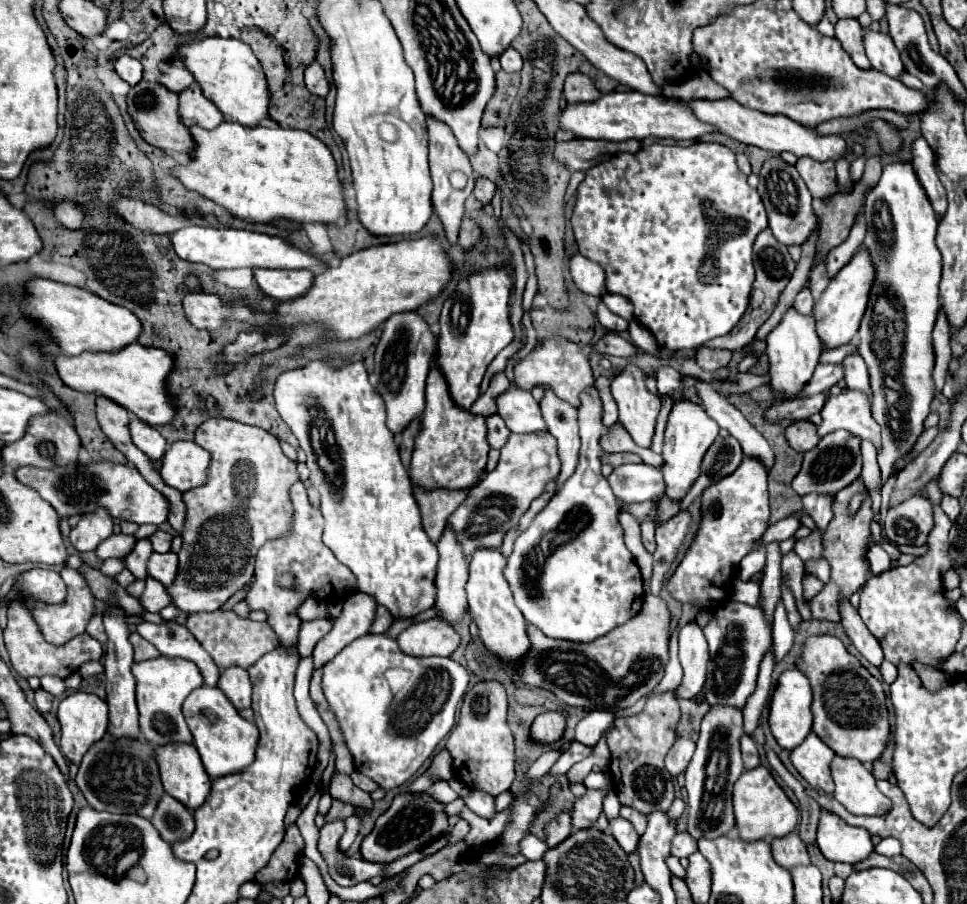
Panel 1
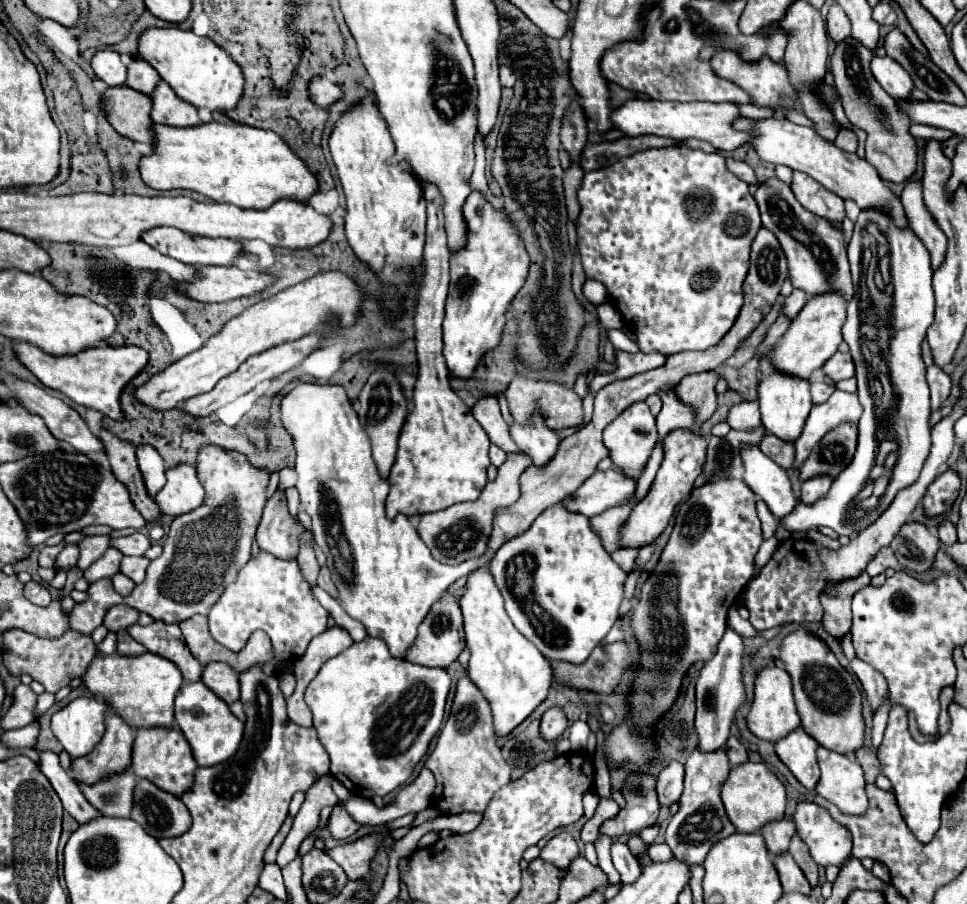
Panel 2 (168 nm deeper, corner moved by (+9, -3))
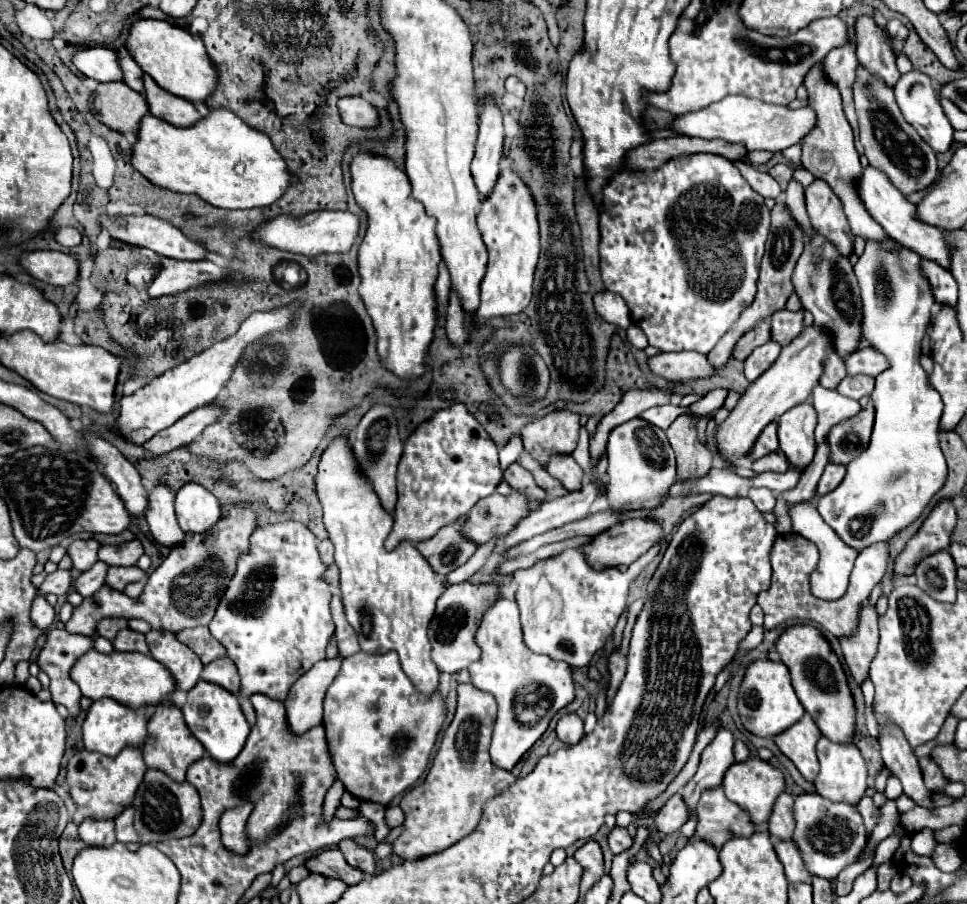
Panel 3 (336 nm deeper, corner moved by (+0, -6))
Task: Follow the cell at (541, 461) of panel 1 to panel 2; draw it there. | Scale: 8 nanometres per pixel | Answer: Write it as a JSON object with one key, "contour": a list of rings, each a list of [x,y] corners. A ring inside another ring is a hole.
{"contour":[[[521,451],[519,453],[507,453],[505,463],[497,469],[497,479],[489,481],[475,501],[457,503],[457,505],[451,505],[447,509],[441,509],[441,511],[421,515],[417,521],[417,533],[425,541],[425,545],[431,549],[433,557],[439,559],[441,563],[447,563],[447,565],[457,565],[457,563],[463,563],[467,559],[481,557],[483,551],[487,549],[487,539],[491,535],[493,519],[495,519],[497,511],[513,505],[515,499],[519,499],[519,495],[521,495],[519,475],[529,465],[533,465],[533,461],[527,453],[521,453]]]}

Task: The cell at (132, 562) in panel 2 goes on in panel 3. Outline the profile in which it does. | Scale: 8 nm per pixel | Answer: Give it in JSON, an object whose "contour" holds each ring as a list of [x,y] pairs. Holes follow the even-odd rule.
{"contour":[[[132,566],[132,568],[108,568],[106,572],[106,586],[124,592],[126,584],[142,580],[144,578],[144,570]]]}

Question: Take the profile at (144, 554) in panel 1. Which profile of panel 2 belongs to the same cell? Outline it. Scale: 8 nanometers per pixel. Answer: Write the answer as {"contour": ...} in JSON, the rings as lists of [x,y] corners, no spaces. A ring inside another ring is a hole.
{"contour":[[[109,549],[103,559],[97,559],[89,569],[85,569],[85,579],[89,583],[97,581],[97,579],[103,579],[103,577],[113,577],[119,573],[121,569],[121,559],[123,559],[123,553],[119,549]]]}

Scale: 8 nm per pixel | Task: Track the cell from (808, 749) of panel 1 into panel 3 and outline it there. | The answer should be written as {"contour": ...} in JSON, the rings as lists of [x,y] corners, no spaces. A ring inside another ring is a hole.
{"contour":[[[806,712],[796,724],[792,724],[790,730],[784,730],[782,734],[774,736],[776,746],[784,756],[788,756],[800,774],[812,782],[816,778],[818,770],[818,758],[816,758],[816,738],[820,738],[820,730],[812,716]]]}

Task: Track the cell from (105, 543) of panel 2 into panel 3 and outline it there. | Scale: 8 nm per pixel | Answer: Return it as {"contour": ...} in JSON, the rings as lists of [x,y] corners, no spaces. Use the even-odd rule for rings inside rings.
{"contour":[[[74,540],[68,546],[68,556],[72,558],[72,568],[78,572],[88,570],[96,562],[96,552],[100,544],[96,540]]]}

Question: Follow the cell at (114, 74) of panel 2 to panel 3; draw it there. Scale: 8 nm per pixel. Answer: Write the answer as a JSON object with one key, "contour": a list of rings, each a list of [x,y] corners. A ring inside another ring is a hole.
{"contour":[[[92,46],[76,52],[72,56],[76,70],[96,82],[116,82],[122,80],[122,70],[118,66],[118,54],[106,46]]]}

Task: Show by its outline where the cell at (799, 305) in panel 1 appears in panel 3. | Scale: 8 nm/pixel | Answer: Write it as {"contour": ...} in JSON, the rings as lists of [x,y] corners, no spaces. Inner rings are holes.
{"contour":[[[766,342],[764,346],[756,348],[746,360],[744,360],[744,376],[748,382],[754,382],[760,374],[764,374],[776,360],[776,356],[780,354],[780,346],[776,346],[776,342]]]}

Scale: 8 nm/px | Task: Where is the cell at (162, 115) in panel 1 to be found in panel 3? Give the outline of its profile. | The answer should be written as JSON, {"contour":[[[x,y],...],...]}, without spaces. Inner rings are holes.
{"contour":[[[124,82],[98,84],[94,92],[96,118],[116,132],[138,132],[142,116],[148,114],[148,102]]]}

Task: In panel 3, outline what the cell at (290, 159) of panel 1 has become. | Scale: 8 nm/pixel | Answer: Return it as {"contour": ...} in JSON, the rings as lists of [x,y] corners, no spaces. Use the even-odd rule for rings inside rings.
{"contour":[[[212,108],[208,116],[188,128],[176,128],[146,114],[140,120],[138,140],[132,146],[132,166],[160,188],[196,194],[204,202],[226,210],[270,206],[292,184],[292,174],[270,138],[246,126],[228,108]]]}

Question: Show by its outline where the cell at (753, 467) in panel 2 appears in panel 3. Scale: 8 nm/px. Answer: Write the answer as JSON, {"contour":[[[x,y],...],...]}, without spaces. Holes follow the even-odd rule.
{"contour":[[[814,504],[794,506],[790,510],[790,518],[792,518],[794,532],[796,534],[802,534],[810,542],[814,542],[816,548],[820,550],[818,566],[810,574],[810,592],[816,598],[820,598],[820,600],[838,600],[840,596],[844,596],[844,592],[848,588],[848,578],[850,578],[850,572],[852,572],[852,566],[854,566],[854,560],[856,560],[858,552],[852,550],[850,546],[844,546],[842,538],[822,520],[822,516],[818,514],[818,510],[816,510]]]}

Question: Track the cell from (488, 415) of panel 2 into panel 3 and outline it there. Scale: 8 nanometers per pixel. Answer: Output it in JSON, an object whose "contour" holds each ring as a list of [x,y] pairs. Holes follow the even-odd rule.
{"contour":[[[522,452],[522,456],[520,456],[520,464],[526,466],[526,468],[534,474],[536,482],[546,490],[548,498],[558,498],[558,496],[564,496],[564,494],[568,492],[568,490],[562,486],[562,482],[558,482],[556,478],[552,478],[546,470],[540,470],[540,468],[536,466],[536,462],[532,462],[532,458],[530,458],[528,452]]]}

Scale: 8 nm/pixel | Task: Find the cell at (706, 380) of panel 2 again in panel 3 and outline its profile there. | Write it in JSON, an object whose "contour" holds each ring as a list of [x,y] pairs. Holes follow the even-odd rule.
{"contour":[[[682,414],[666,430],[668,442],[676,454],[678,482],[702,478],[712,468],[712,454],[698,442],[696,426],[692,426],[688,418],[692,418],[692,414]]]}

